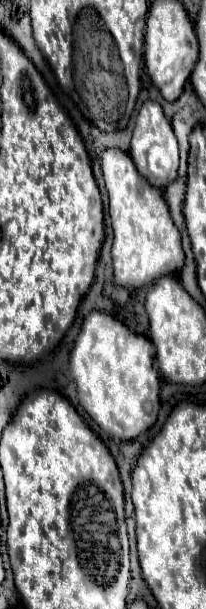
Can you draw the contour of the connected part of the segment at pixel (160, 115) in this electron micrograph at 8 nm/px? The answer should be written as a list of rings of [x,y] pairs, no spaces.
[[[146,101],[138,113],[132,143],[130,143],[130,157],[134,165],[138,167],[140,175],[148,179],[148,183],[154,183],[154,187],[164,189],[172,179],[178,175],[178,141],[172,131],[170,121],[166,119],[162,105],[156,101]]]

